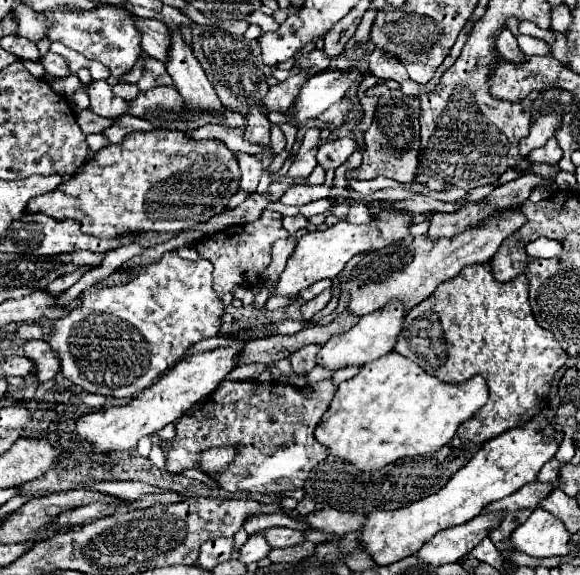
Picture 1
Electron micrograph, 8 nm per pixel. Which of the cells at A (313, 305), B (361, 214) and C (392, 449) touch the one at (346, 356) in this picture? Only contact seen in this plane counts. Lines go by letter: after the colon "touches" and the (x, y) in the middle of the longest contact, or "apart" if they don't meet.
A: apart
B: apart
C: touches (376, 358)

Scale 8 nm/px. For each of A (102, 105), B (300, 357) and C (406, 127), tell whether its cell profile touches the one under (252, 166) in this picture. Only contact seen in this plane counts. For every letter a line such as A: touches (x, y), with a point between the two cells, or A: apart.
A: apart
B: apart
C: apart

